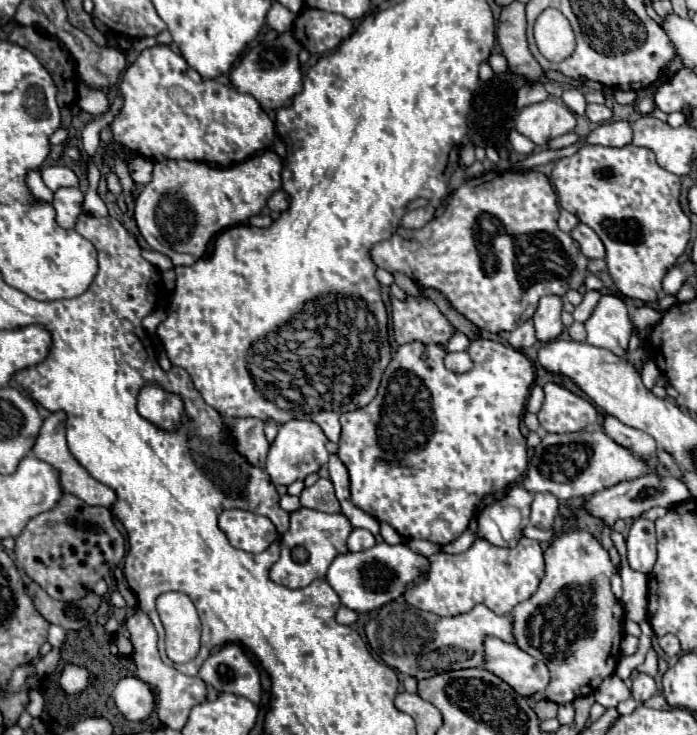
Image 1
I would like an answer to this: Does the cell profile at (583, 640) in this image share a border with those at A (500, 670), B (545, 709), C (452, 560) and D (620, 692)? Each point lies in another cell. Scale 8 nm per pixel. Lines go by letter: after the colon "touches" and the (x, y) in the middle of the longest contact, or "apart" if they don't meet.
A: touches (539, 661)
B: touches (546, 699)
C: touches (537, 586)
D: touches (601, 682)

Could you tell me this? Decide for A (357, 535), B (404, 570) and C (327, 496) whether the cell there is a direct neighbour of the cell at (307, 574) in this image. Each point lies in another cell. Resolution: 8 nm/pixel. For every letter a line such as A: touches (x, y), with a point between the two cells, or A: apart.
A: touches (347, 539)
B: touches (332, 561)
C: touches (320, 511)

